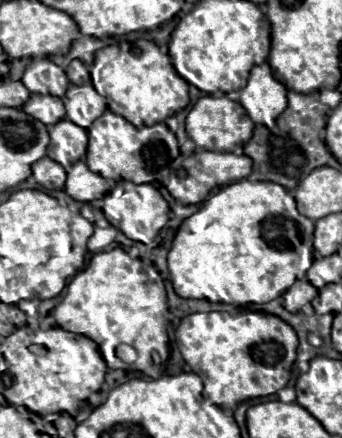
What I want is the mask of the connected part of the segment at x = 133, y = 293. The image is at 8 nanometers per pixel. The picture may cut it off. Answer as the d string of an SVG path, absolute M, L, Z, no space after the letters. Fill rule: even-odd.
M122 248L94 254L88 266L70 280L64 300L52 314L60 328L94 340L109 369L162 376L162 364L168 360L168 298L164 280L152 264L130 258ZM154 352L158 352L160 364L154 364Z

